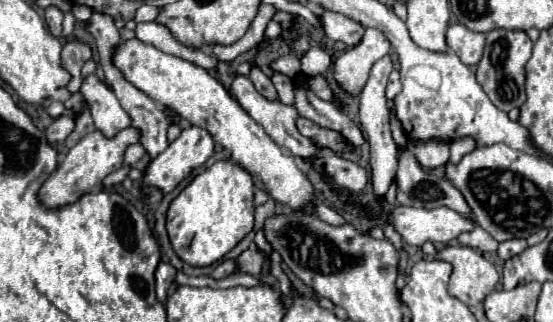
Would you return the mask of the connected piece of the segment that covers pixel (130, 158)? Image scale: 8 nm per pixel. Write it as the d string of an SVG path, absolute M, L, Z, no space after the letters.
M140 143L128 145L128 147L126 147L126 151L124 151L124 165L126 165L126 167L136 165L136 163L142 159L142 155L144 155L144 153L146 153L146 151L144 151L144 147L142 147Z

